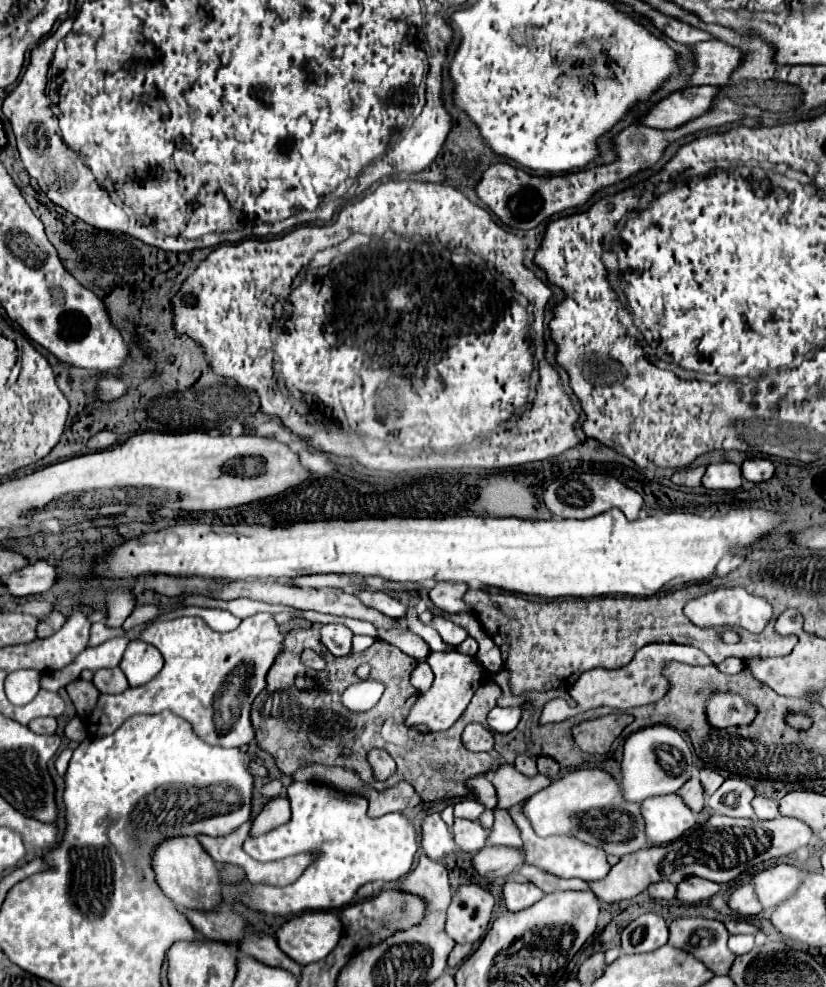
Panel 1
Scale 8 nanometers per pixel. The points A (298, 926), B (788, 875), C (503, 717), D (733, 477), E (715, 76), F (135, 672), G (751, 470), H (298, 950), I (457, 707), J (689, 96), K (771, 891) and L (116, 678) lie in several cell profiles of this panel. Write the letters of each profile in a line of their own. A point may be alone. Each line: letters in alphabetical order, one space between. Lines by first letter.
A H
B K
C
D
E
F
G
I
J
L

